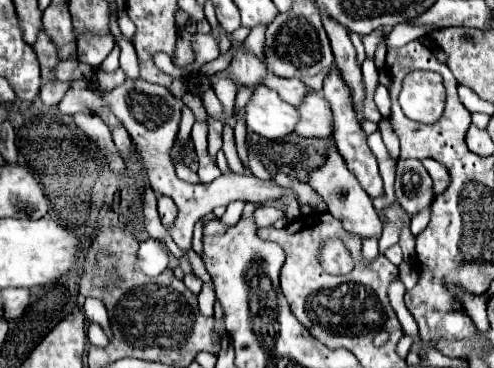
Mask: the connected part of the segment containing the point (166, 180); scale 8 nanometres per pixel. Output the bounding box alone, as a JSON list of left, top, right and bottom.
[59,78,287,250]

